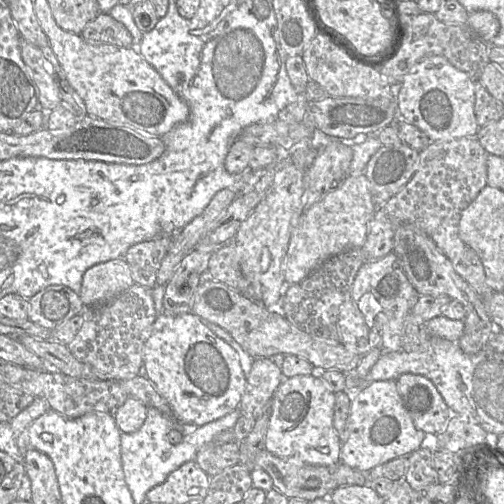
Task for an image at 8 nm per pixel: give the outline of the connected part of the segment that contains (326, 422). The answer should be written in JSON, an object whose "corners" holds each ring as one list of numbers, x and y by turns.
{"corners":[[313,367,311,375,284,378,272,397,265,449,283,459,330,466,341,462,341,440,333,426,335,393]]}

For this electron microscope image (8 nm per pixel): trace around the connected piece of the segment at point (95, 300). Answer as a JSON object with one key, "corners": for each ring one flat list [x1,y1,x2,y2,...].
{"corners":[[124,258,96,264,83,275,79,296,86,307,110,303,134,284]]}

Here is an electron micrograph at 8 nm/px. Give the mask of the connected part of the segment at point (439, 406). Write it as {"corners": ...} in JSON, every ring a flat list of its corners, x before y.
{"corners":[[404,373,396,380,402,403,416,428,425,434,438,434,452,412,434,383,419,374]]}

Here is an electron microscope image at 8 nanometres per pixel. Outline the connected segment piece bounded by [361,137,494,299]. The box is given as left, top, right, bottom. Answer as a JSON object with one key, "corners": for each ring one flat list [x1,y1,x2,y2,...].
{"corners":[[477,137,431,142,419,153,418,167,409,182,382,206,377,207,370,228,361,247,365,261,376,260,392,252,394,235,403,224,412,223,423,230,437,245,439,250,451,261,455,271,466,280,482,298,489,298,494,290,486,283,484,266,478,254,459,237,459,222,462,212,487,185,487,157]]}

